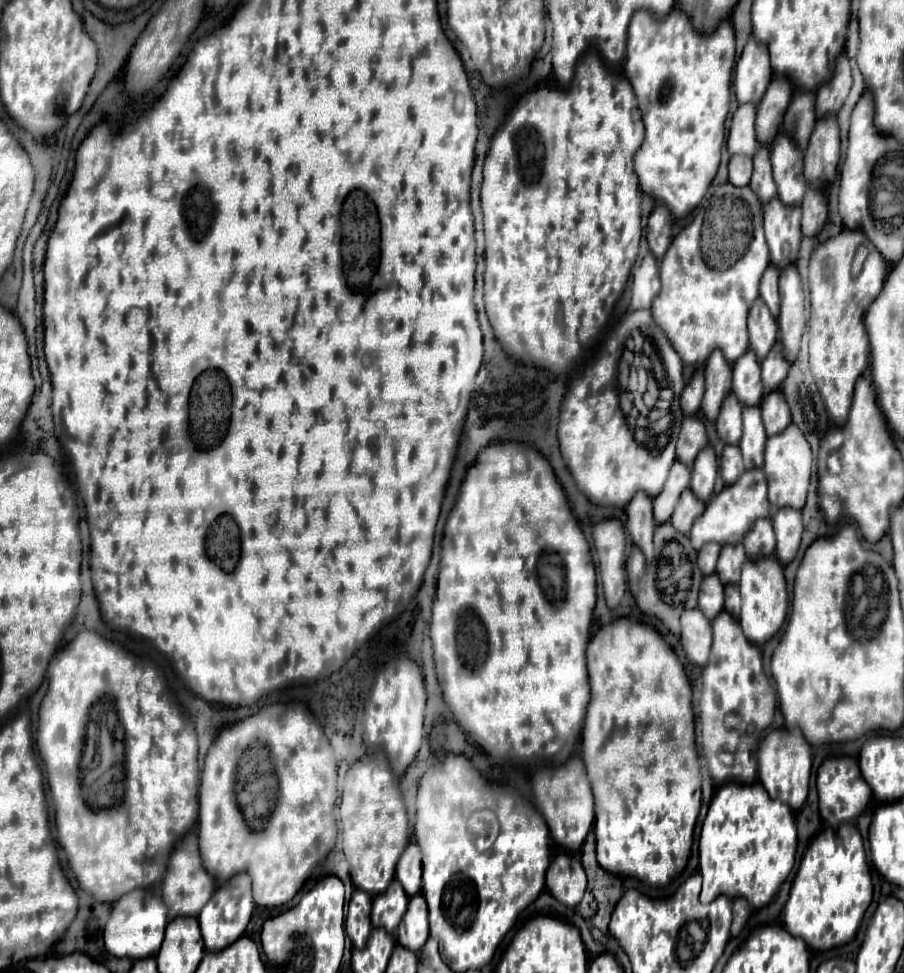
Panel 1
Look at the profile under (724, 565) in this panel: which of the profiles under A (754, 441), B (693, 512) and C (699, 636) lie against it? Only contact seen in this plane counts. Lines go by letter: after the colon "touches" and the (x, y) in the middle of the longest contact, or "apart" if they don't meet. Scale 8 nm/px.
A: apart
B: apart
C: apart

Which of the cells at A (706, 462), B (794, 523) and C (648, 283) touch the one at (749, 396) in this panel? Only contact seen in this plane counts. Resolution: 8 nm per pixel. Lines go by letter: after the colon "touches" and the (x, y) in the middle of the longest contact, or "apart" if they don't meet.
A: apart
B: apart
C: apart

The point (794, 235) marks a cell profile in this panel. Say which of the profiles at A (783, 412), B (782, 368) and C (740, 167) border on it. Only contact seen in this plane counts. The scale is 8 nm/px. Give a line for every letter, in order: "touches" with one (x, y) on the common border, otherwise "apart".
A: apart
B: apart
C: apart

